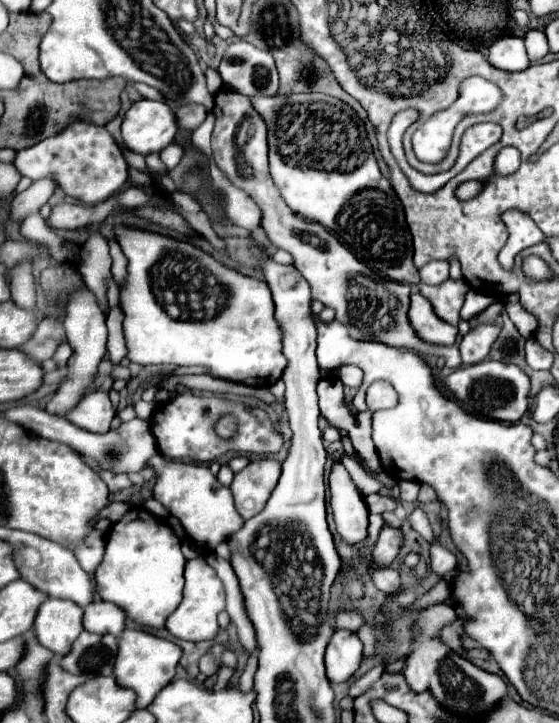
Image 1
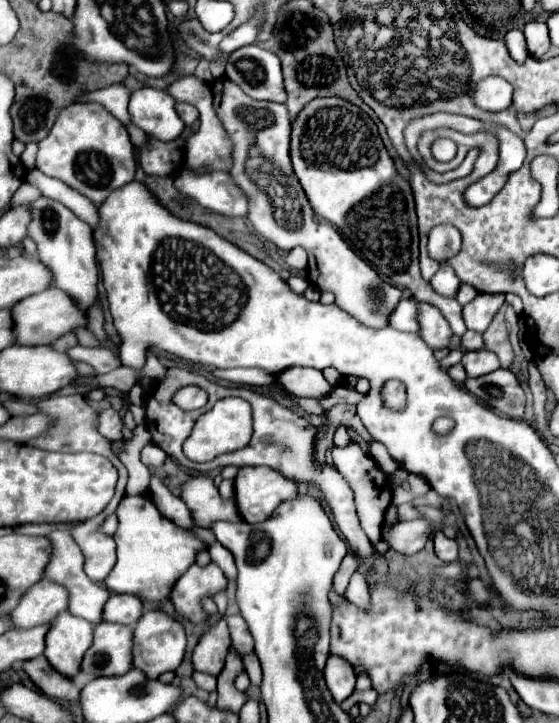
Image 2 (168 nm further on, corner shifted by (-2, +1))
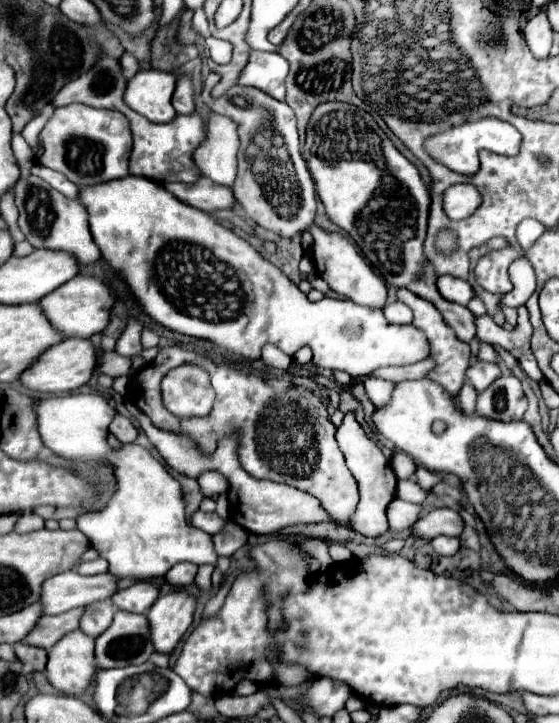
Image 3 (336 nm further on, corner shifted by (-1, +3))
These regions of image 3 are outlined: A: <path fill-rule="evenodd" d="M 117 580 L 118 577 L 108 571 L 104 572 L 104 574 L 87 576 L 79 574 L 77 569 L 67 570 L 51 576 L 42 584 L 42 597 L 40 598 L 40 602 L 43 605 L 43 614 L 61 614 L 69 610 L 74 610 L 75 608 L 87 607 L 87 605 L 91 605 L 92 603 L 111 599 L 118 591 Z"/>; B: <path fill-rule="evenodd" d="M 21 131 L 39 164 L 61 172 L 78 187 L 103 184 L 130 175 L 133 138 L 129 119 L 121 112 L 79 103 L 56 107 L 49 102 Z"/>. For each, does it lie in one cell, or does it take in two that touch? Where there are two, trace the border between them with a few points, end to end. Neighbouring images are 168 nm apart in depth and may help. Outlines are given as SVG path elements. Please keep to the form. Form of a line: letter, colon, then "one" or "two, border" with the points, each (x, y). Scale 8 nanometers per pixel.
A: one
B: two, border (56, 107), (38, 134), (37, 154)

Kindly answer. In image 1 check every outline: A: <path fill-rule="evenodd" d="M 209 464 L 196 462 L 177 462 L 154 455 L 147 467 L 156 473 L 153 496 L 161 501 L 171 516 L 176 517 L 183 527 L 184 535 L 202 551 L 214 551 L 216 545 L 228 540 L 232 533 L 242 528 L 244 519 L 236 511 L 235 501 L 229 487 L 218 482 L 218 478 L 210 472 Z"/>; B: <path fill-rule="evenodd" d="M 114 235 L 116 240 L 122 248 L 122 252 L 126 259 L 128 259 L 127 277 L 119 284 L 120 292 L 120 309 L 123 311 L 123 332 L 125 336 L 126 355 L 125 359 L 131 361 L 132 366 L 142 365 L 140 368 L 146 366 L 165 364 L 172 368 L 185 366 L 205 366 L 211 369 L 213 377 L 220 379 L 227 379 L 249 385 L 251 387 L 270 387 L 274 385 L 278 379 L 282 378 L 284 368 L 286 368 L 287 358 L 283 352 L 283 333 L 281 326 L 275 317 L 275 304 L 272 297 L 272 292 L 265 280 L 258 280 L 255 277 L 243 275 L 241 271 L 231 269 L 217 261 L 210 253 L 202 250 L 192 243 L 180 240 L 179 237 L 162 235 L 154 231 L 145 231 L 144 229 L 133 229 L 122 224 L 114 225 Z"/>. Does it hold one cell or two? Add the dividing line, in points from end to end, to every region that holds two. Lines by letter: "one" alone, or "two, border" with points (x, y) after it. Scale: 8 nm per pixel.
A: one
B: one

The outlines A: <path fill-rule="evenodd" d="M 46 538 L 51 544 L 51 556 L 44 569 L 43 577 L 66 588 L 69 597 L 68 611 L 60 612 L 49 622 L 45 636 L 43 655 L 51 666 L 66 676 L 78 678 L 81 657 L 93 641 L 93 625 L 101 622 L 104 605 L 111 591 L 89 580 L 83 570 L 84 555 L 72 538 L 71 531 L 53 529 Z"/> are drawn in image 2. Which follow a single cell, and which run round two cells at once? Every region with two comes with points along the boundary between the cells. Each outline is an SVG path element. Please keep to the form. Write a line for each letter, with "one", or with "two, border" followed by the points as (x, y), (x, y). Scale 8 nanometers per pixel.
A: two, border (68, 611), (87, 619), (93, 624)

